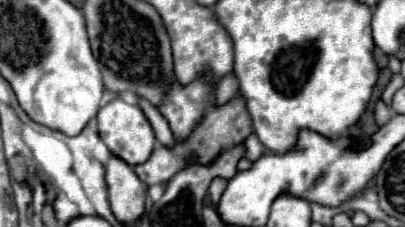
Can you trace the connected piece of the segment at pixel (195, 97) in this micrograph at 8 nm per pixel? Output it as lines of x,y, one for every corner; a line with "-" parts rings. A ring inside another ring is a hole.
202,77
186,87
174,87
174,91
170,91
170,99
166,99
158,109
168,119
178,141
190,135
190,131
202,121
204,109
214,103
214,87
206,85
206,79
208,77

